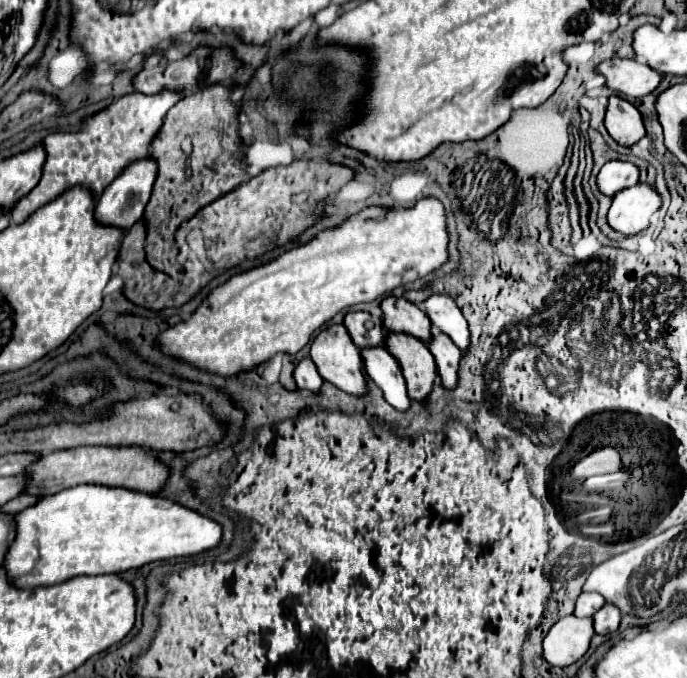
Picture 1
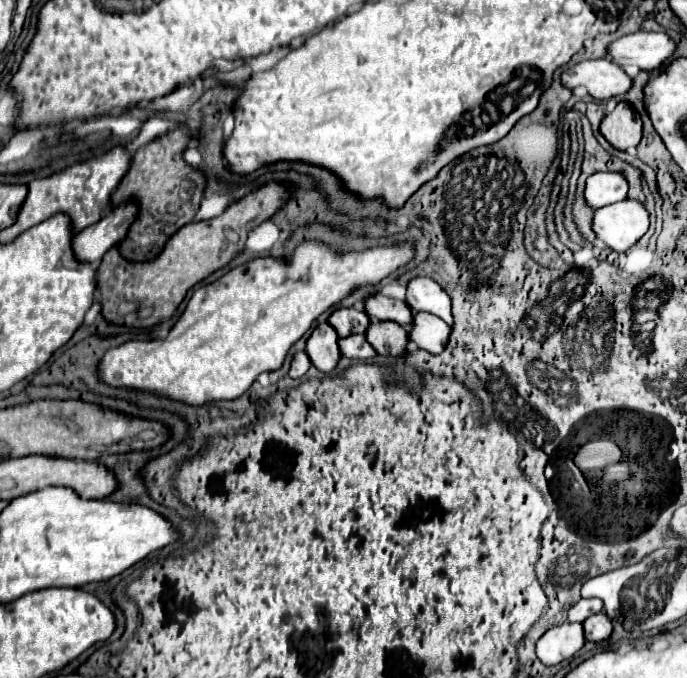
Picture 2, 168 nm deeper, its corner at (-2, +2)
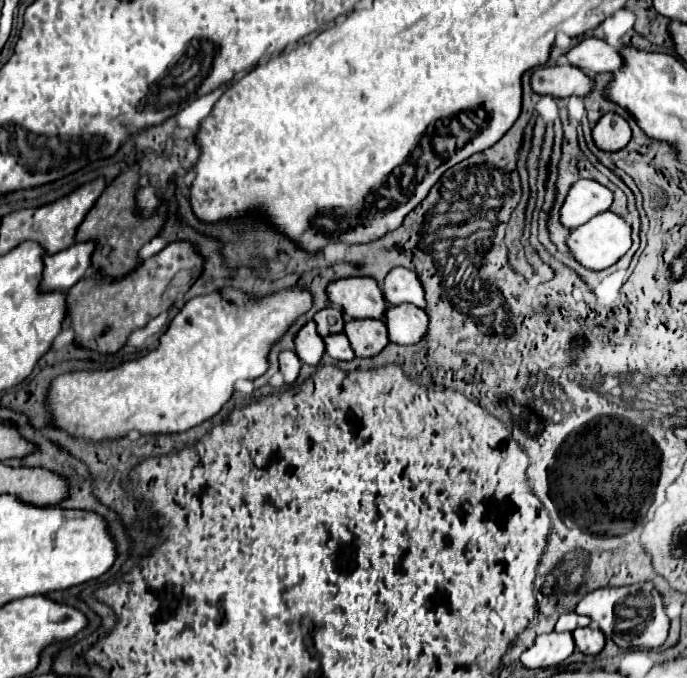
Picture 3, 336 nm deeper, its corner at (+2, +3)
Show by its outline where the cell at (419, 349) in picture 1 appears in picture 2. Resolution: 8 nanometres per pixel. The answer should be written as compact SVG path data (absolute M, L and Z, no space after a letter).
M370 321L368 333L364 335L374 351L384 357L404 355L404 347L408 345L408 333L392 321Z

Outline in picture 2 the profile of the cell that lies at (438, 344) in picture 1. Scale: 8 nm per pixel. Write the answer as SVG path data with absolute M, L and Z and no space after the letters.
M416 313L412 321L412 329L408 339L414 341L420 349L428 353L442 353L450 337L450 327L440 321L440 317L432 317L430 313Z

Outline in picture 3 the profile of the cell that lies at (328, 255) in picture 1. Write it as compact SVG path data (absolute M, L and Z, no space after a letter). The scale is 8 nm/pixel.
M224 286L210 294L196 296L188 300L172 318L168 330L160 336L158 348L146 356L126 360L108 370L78 370L54 378L48 392L54 424L94 442L120 438L132 430L140 434L174 434L202 424L218 414L220 408L232 398L234 384L238 380L254 380L268 370L268 354L272 346L302 314L312 308L312 302L314 296L306 286L290 286L264 296L252 296L238 288Z

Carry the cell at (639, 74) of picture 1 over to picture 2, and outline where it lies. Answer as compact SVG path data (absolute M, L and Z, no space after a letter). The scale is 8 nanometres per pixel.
M606 59L576 63L560 75L560 81L568 89L584 87L598 101L622 95L632 85L632 79L620 67Z

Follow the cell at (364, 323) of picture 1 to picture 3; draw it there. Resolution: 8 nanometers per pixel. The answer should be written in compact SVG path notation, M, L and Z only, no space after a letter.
M328 306L328 308L320 310L320 312L316 312L314 322L318 324L320 336L330 336L330 334L344 332L346 318L344 318L344 312L342 312L340 306Z

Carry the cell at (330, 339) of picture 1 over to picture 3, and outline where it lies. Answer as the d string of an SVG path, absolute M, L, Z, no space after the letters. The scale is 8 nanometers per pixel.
M310 320L296 336L294 340L296 344L296 354L300 356L300 360L304 364L310 364L310 366L318 366L324 352L326 352L326 344L324 344L324 338L318 334L316 330L316 322Z

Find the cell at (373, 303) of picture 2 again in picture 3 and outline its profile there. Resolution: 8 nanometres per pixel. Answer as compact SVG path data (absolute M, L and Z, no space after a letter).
M342 278L328 286L328 298L344 308L348 318L384 318L386 300L374 278Z

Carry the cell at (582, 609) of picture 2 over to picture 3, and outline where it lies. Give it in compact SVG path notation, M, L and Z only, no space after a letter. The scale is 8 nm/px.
M566 612L556 622L558 632L574 632L580 626L590 626L590 616L582 616L582 614L576 614L576 612Z

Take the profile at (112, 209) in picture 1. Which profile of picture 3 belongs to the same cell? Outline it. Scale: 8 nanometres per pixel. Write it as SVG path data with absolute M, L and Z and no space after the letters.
M76 242L70 248L44 258L42 290L68 290L80 278L84 278L92 266L92 254L96 244Z

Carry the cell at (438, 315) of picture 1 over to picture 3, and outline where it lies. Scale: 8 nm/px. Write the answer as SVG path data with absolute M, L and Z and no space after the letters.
M394 268L382 286L384 298L388 300L388 306L398 306L398 304L416 304L418 308L426 308L424 300L424 286L418 280L416 272L406 270L406 268Z

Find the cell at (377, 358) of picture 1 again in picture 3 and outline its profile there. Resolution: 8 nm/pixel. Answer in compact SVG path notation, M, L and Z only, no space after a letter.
M332 334L324 338L324 342L326 342L326 354L330 354L334 360L354 360L356 358L346 334Z

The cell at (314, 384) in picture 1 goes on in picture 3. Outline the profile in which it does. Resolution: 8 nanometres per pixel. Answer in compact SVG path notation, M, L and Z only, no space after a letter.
M286 350L286 352L280 354L280 372L284 374L284 378L286 378L288 384L292 384L292 382L298 378L300 366L302 366L302 362L300 362L300 358L296 356L296 352Z

